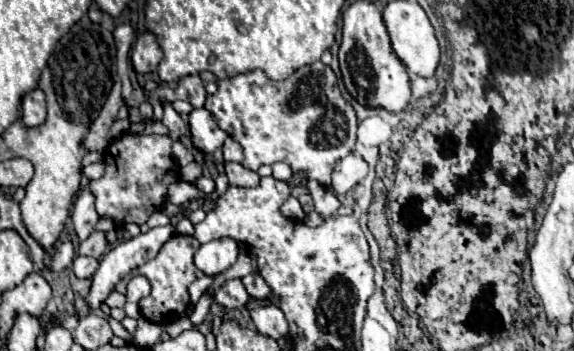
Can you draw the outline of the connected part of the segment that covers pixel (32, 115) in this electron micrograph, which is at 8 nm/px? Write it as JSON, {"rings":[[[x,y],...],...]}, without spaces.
{"rings":[[[40,88],[30,90],[24,96],[22,106],[24,106],[22,122],[26,126],[36,126],[36,124],[42,124],[46,120],[46,94]]]}

